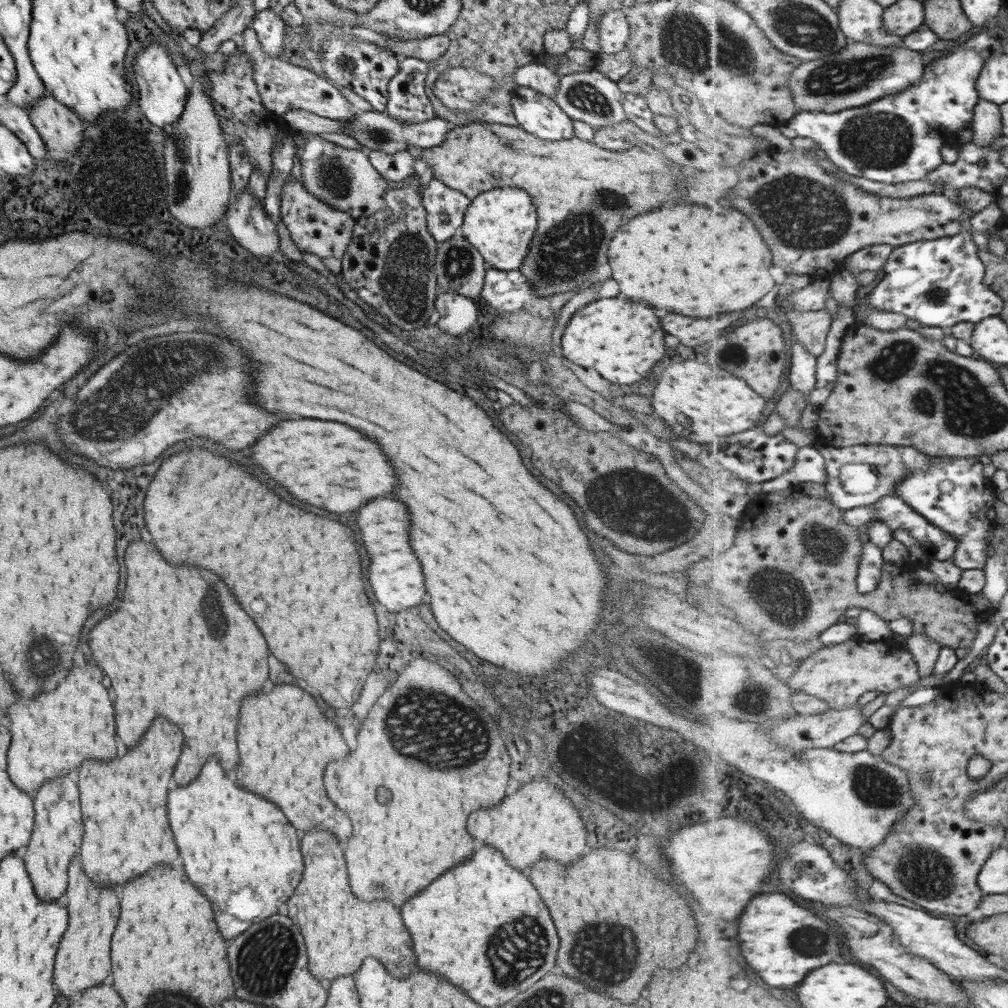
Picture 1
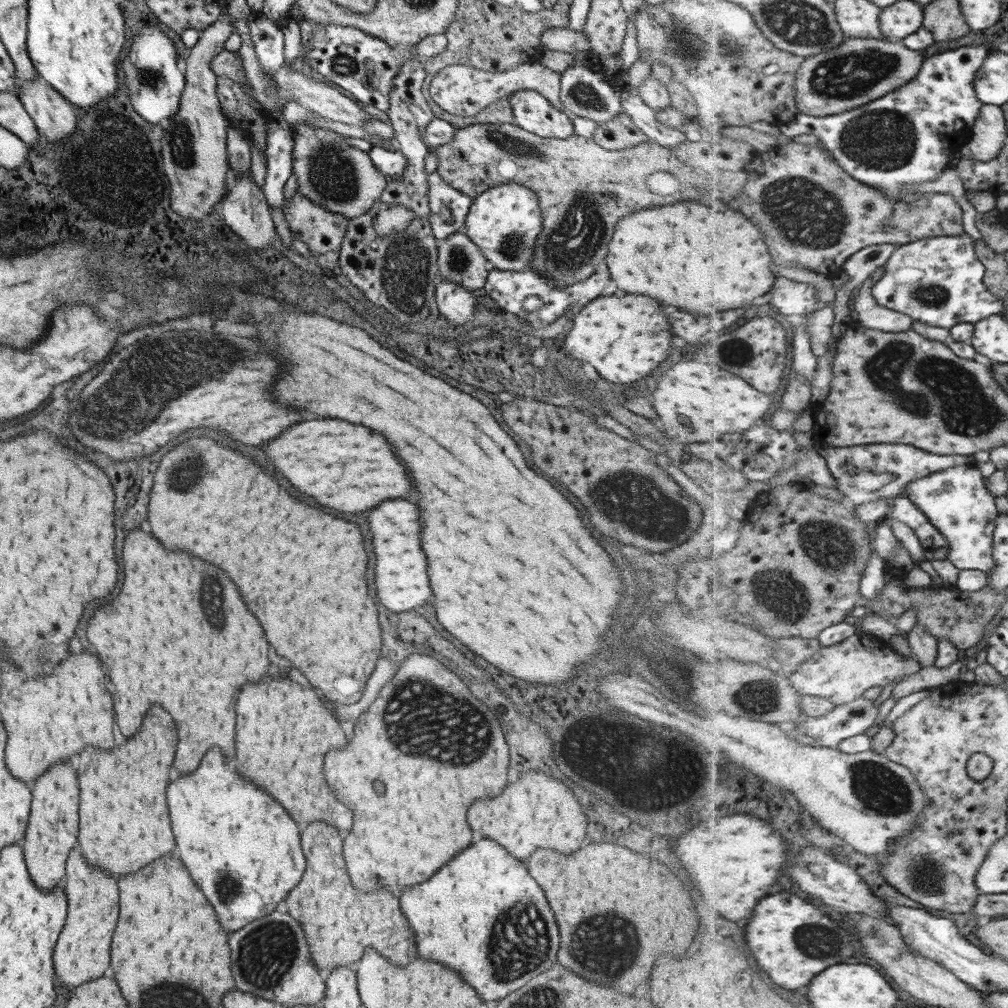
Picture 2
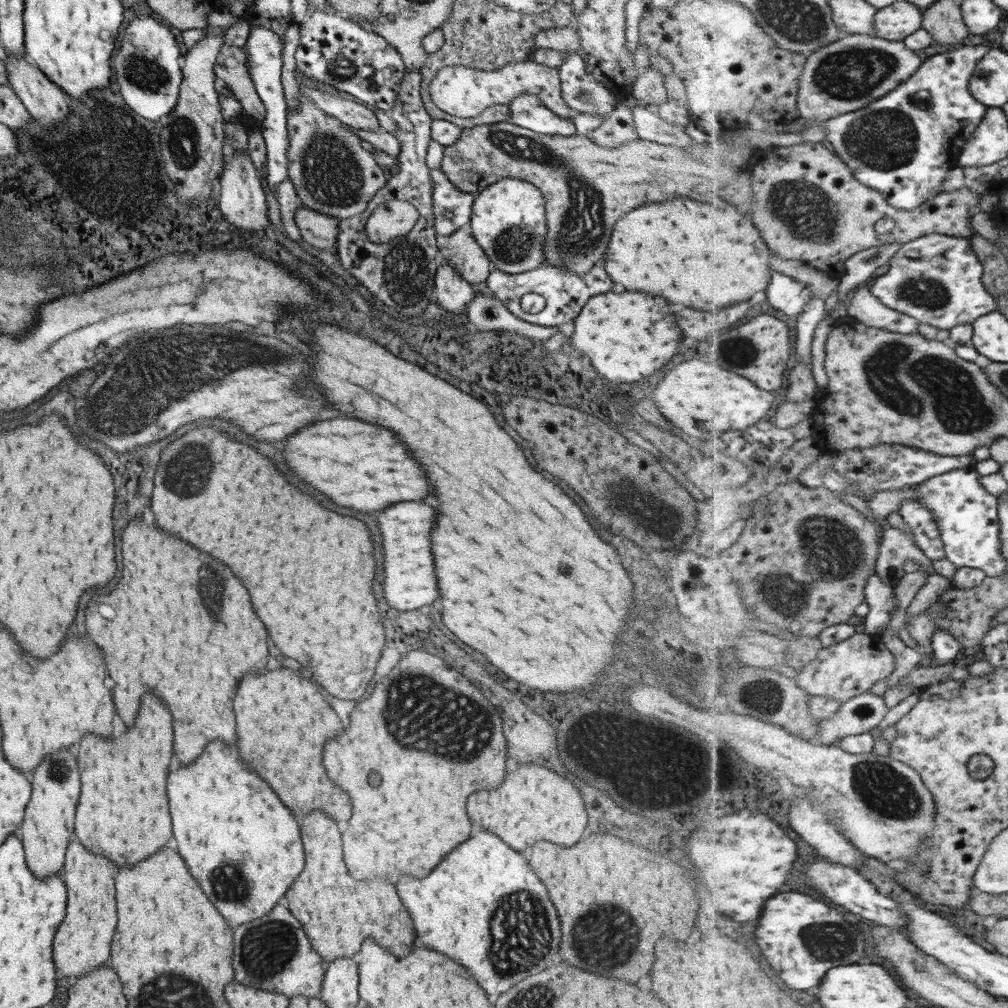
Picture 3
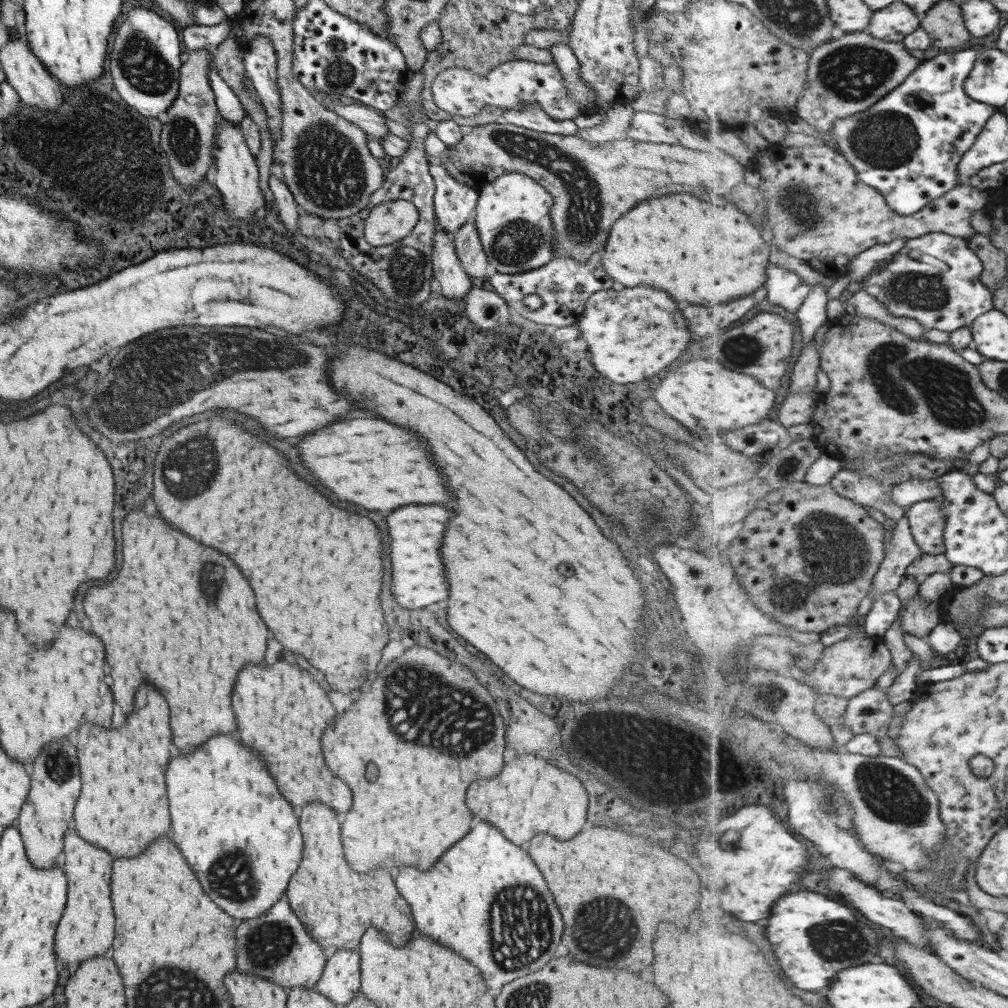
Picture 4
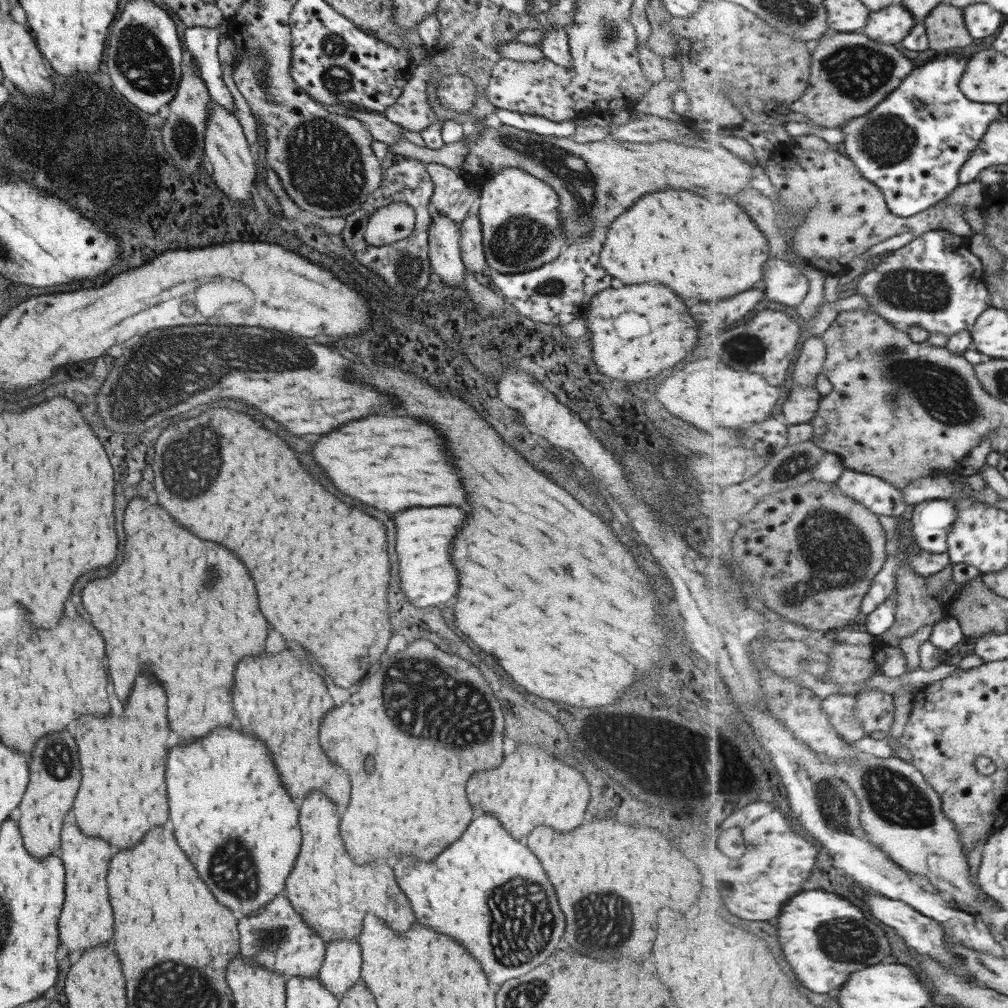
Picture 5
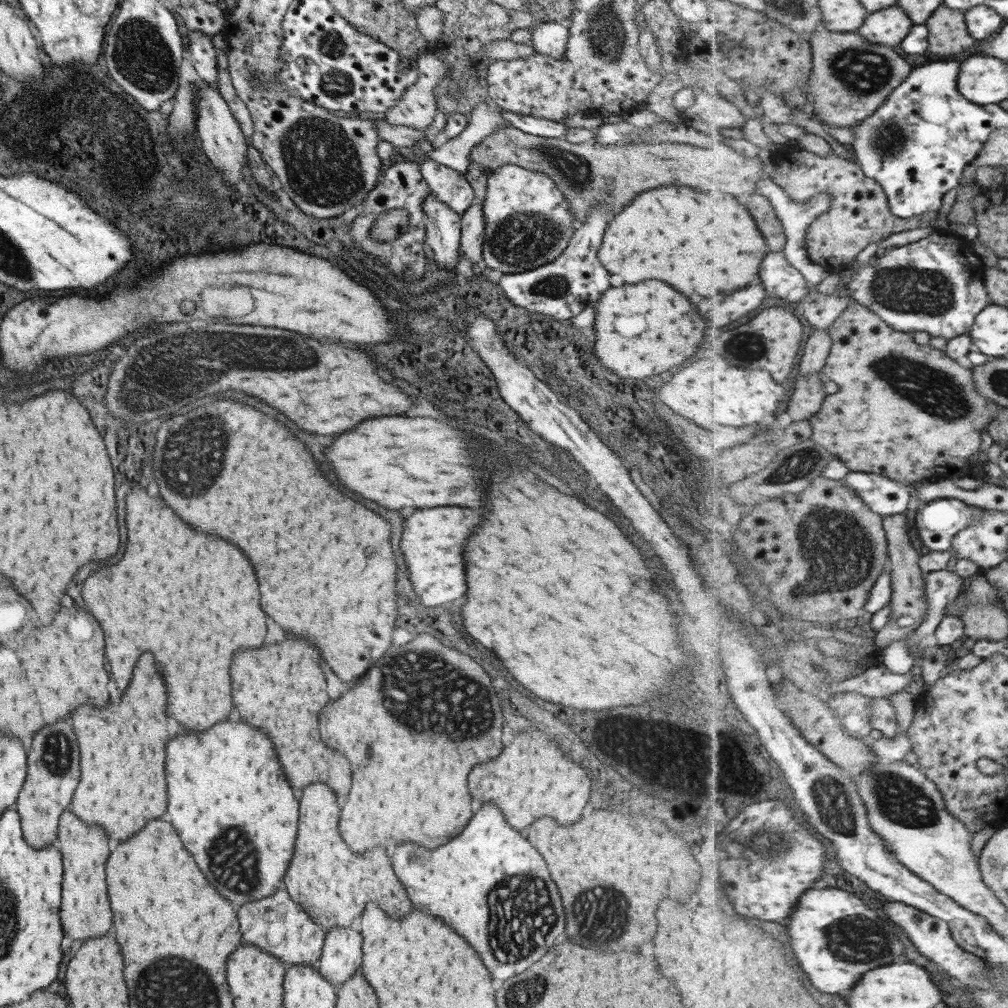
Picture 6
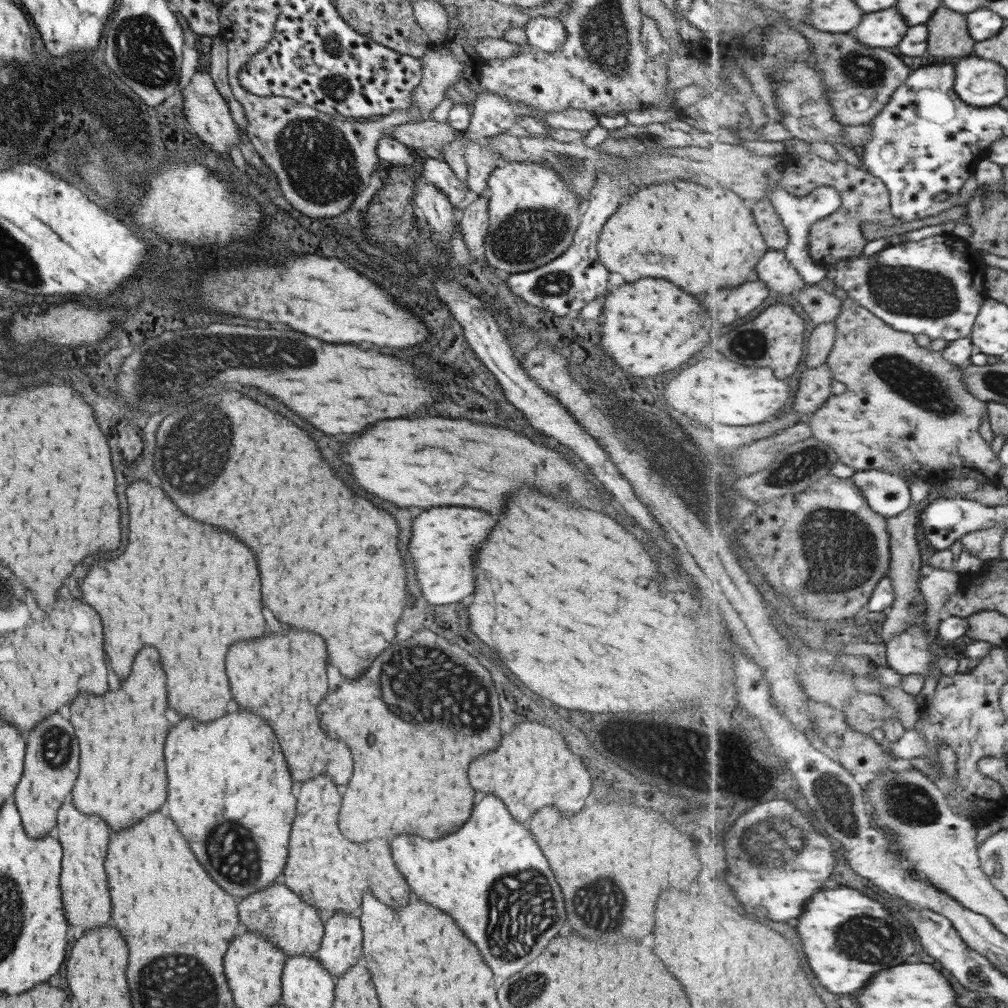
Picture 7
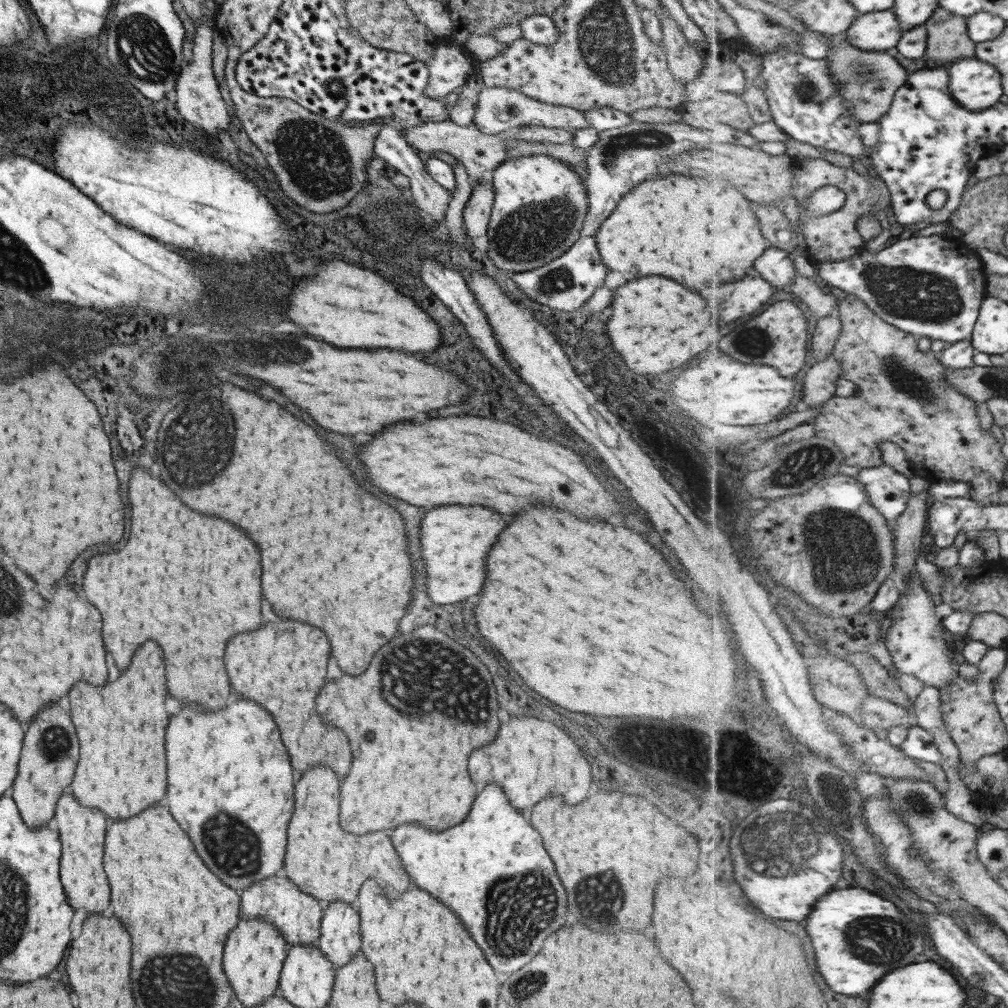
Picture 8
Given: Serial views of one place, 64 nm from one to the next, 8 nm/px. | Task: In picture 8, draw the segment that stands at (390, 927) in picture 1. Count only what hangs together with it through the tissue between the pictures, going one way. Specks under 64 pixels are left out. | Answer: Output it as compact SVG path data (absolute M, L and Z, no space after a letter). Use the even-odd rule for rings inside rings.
M330 766L310 768L298 780L296 812L288 826L288 848L282 872L300 890L318 899L322 908L336 899L354 902L360 884L368 878L376 878L384 890L390 890L390 896L402 894L410 886L410 876L400 864L398 852L394 850L390 838L384 832L356 836L340 828L338 786L340 778L330 770Z

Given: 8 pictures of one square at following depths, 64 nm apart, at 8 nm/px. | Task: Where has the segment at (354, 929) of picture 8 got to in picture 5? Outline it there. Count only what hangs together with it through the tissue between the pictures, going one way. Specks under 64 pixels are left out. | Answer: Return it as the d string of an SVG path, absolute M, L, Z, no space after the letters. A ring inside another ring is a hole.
M356 938L334 939L327 943L322 968L317 976L318 981L340 1000L340 997L358 982L360 964L362 956Z

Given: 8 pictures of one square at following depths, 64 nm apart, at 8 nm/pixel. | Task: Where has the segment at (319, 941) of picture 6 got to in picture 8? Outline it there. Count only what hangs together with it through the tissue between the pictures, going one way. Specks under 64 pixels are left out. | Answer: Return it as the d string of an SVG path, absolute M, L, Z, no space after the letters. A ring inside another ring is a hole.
M283 872L254 882L254 886L244 890L239 908L241 917L250 919L262 917L264 921L272 923L280 931L288 946L296 945L296 943L317 945L320 939L320 925L322 925L324 913L322 904L312 895L300 890L300 887L290 881Z

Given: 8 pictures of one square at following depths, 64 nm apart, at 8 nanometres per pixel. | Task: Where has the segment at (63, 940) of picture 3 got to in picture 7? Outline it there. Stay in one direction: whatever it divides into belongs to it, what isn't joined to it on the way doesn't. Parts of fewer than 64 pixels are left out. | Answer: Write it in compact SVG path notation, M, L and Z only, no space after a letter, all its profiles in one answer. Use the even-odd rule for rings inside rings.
M68 799L60 805L57 816L55 825L58 828L58 841L63 848L60 886L64 910L72 924L94 928L110 918L110 894L106 890L108 880L104 872L110 826L106 826L98 814L80 814Z

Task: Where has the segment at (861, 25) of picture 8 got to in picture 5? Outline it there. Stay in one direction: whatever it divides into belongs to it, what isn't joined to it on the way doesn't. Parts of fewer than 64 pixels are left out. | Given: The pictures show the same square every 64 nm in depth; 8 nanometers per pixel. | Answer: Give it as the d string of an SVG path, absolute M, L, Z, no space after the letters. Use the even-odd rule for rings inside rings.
M902 2L873 12L863 30L870 38L889 45L900 44L917 28L919 21Z

